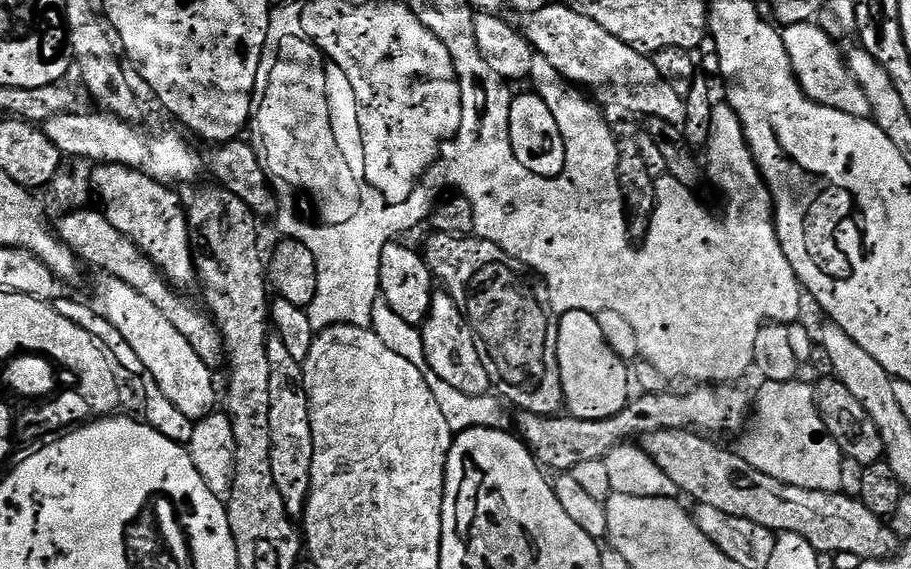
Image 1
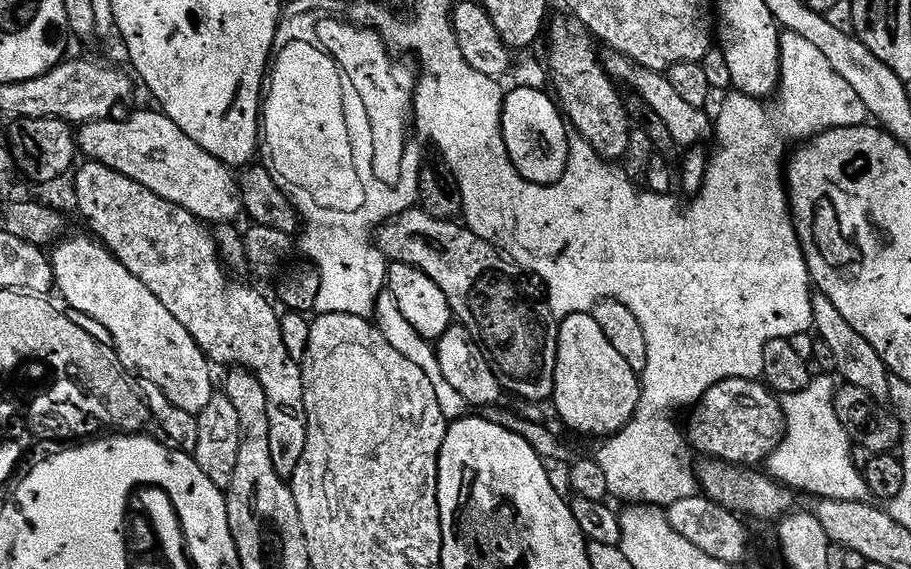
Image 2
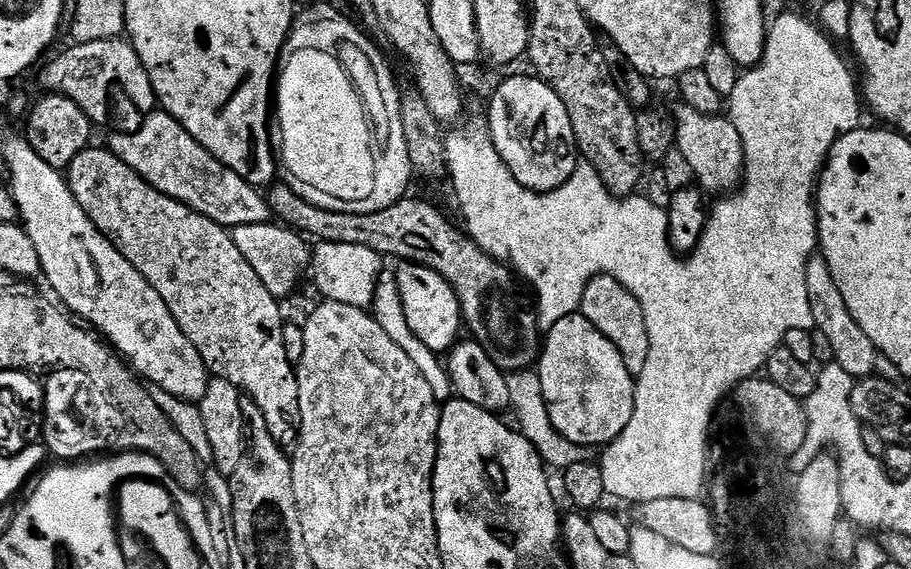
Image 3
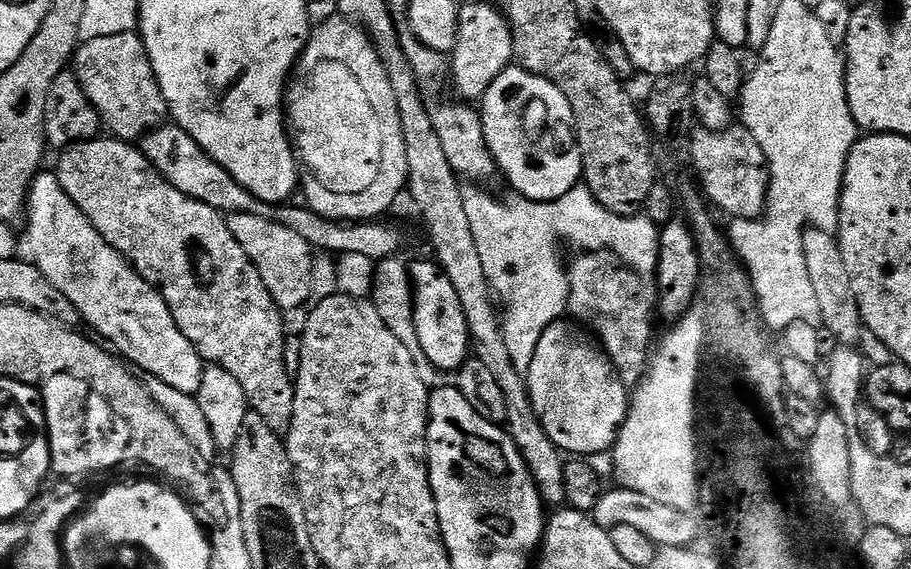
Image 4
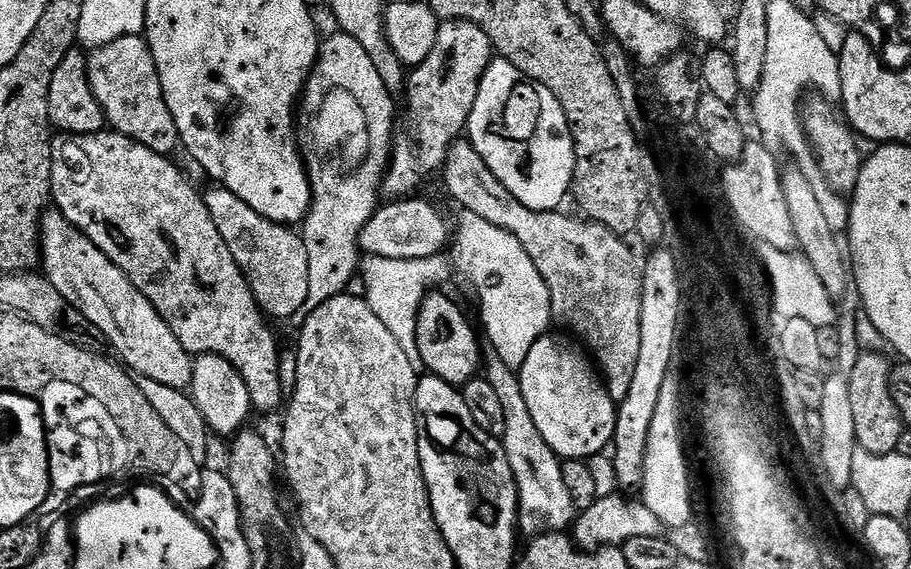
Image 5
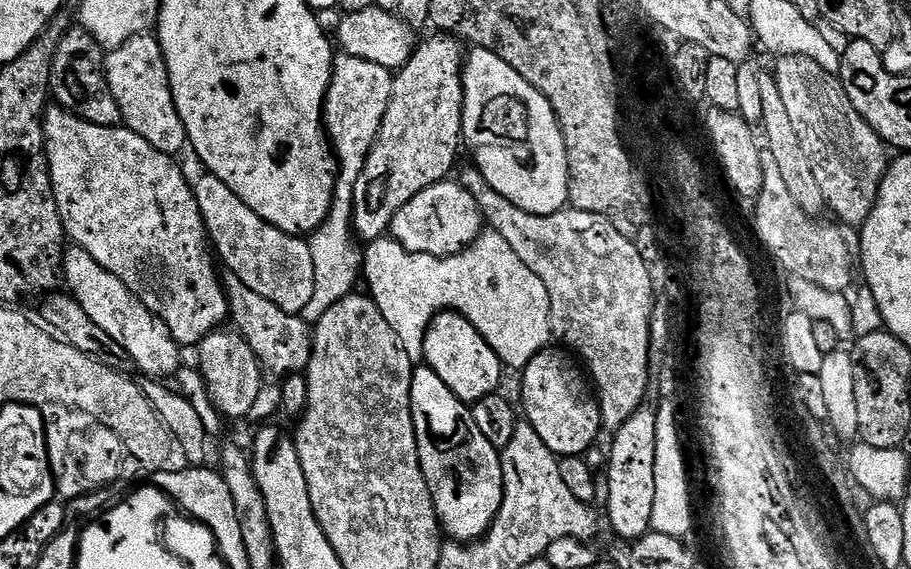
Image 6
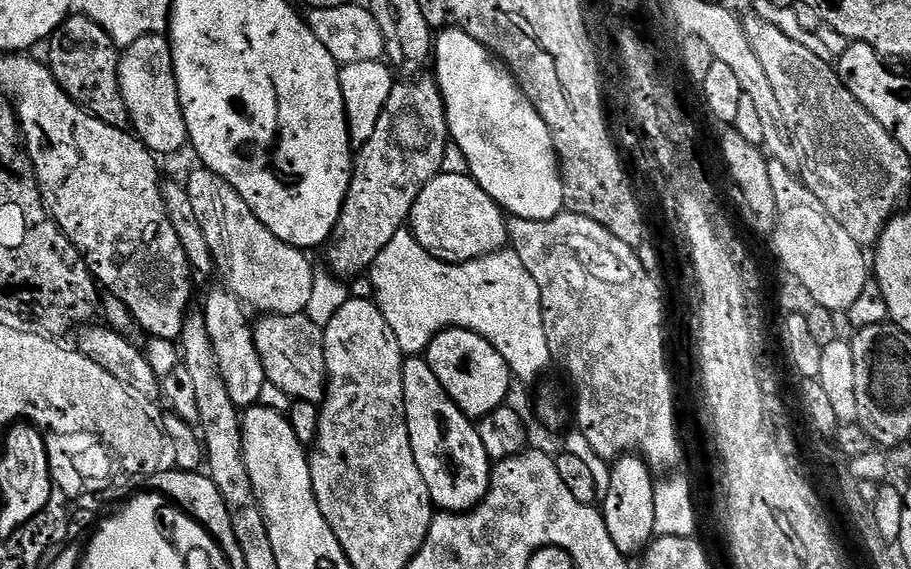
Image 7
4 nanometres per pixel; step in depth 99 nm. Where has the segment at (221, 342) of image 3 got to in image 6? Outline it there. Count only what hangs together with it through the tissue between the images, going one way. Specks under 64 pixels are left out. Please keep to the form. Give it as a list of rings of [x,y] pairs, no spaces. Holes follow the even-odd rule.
[[[59,106],[49,107],[42,119],[44,122],[44,151],[48,153],[48,169],[52,179],[52,189],[67,239],[75,247],[86,250],[86,254],[90,254],[90,258],[94,258],[94,262],[98,262],[98,266],[110,270],[110,274],[114,274],[114,278],[118,278],[118,282],[122,282],[126,286],[126,290],[130,290],[130,294],[134,294],[134,298],[138,298],[138,302],[142,302],[142,306],[146,306],[146,310],[150,310],[164,323],[177,344],[181,346],[199,345],[201,340],[205,340],[210,333],[217,331],[223,325],[220,324],[223,320],[225,323],[229,319],[228,299],[224,296],[217,269],[212,269],[214,256],[210,251],[210,241],[204,230],[204,219],[198,210],[193,185],[190,180],[188,184],[187,178],[180,173],[179,166],[175,164],[177,161],[173,157],[167,156],[162,150],[154,150],[154,146],[150,146],[150,142],[146,142],[146,138],[134,134],[129,128],[94,126]]]

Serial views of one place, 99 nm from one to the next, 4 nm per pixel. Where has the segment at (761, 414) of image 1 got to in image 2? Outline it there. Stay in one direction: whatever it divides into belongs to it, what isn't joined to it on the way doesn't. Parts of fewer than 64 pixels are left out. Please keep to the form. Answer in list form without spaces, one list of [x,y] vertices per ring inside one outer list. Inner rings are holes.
[[[816,374],[804,390],[783,397],[784,432],[780,444],[768,457],[766,468],[785,488],[797,493],[809,492],[820,500],[867,501],[870,489],[861,465],[852,456],[854,441],[836,413],[837,387],[831,375]]]

